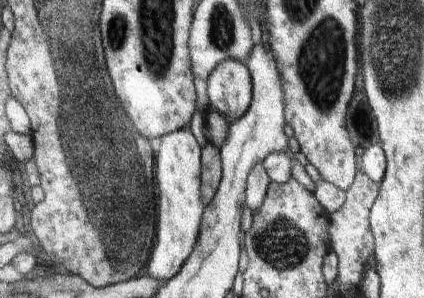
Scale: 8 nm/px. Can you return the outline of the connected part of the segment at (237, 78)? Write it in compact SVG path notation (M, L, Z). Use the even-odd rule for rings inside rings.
M223 60L207 78L206 93L212 109L219 111L227 120L236 121L247 112L252 101L252 78L244 63L237 60Z

